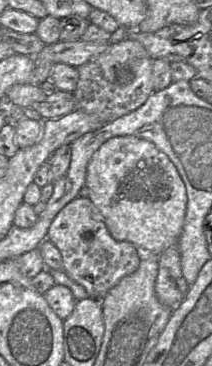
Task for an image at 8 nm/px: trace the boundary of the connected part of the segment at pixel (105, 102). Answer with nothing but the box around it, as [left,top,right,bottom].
[73,38,154,123]

